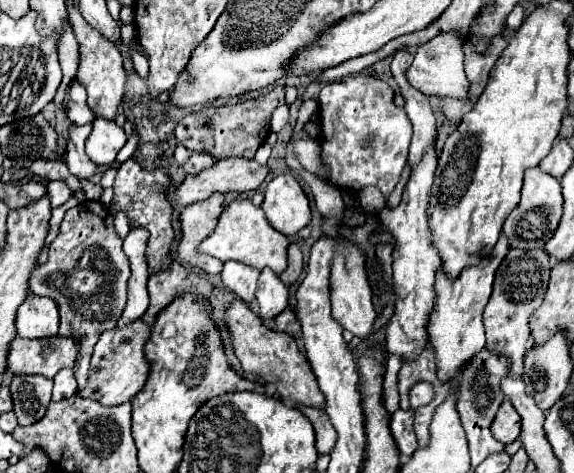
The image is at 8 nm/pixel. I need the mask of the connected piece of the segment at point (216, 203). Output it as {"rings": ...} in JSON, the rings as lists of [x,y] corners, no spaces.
{"rings":[[[214,193],[210,199],[192,203],[182,211],[182,241],[178,245],[178,257],[182,263],[198,267],[206,273],[220,273],[222,261],[198,253],[198,245],[218,223],[218,215],[224,211],[224,195]]]}

